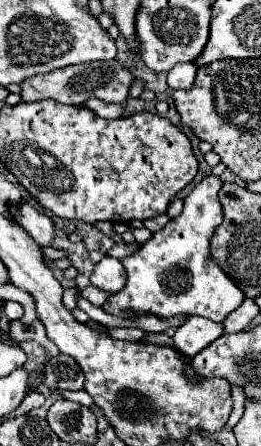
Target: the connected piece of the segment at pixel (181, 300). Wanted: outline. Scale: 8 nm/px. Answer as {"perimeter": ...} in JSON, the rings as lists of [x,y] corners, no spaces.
{"perimeter":[[[205,176],[187,196],[185,196],[185,206],[183,212],[169,220],[165,228],[161,228],[159,232],[155,232],[143,246],[139,246],[137,252],[133,252],[131,256],[121,258],[123,268],[127,272],[127,280],[123,290],[119,290],[117,294],[113,294],[105,304],[103,310],[107,314],[113,316],[121,316],[121,318],[129,318],[129,314],[135,316],[157,316],[157,318],[171,318],[175,314],[197,314],[203,318],[209,318],[213,322],[223,322],[233,310],[237,310],[241,306],[241,302],[245,300],[245,294],[233,284],[233,280],[223,274],[215,262],[211,262],[211,254],[209,254],[209,242],[211,236],[215,232],[215,228],[223,222],[223,212],[221,212],[221,204],[219,204],[218,192],[221,190],[223,182],[217,176]]]}

